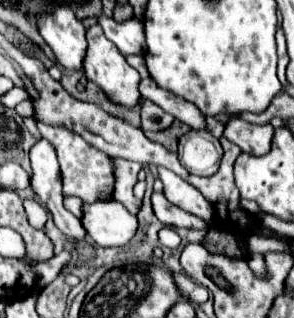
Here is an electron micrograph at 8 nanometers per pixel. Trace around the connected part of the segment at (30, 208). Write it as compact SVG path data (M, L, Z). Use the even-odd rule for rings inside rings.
M34 198L23 200L23 205L30 225L36 229L42 229L47 220L47 214L43 207Z

